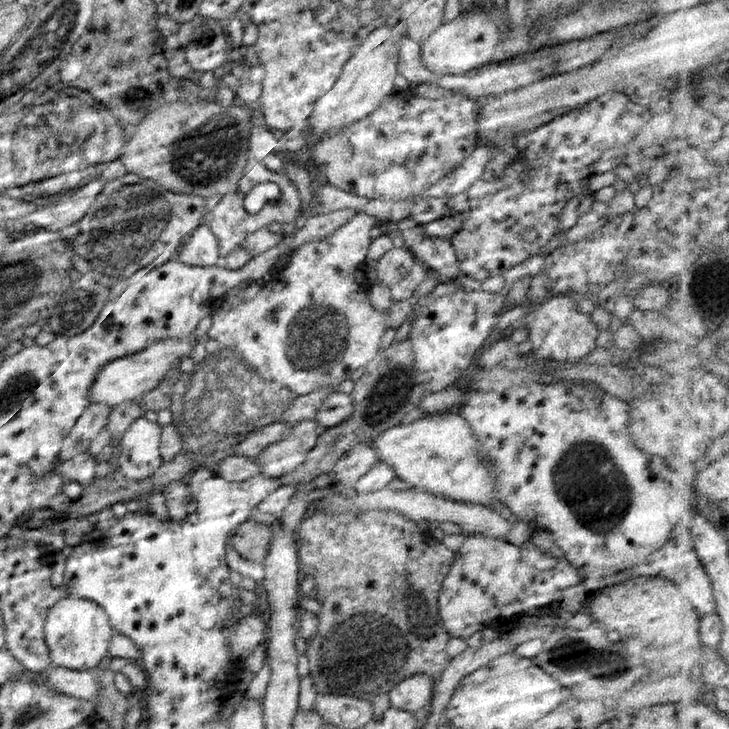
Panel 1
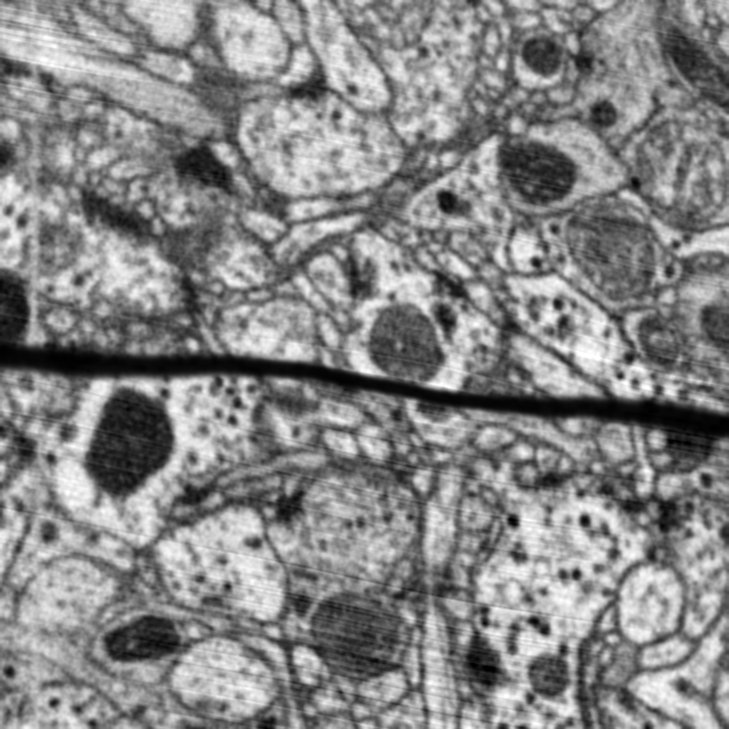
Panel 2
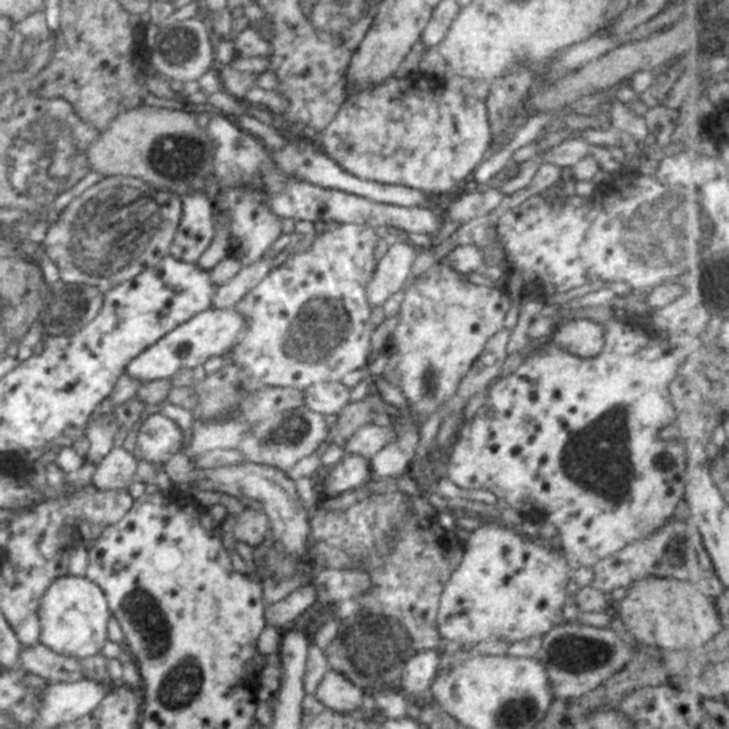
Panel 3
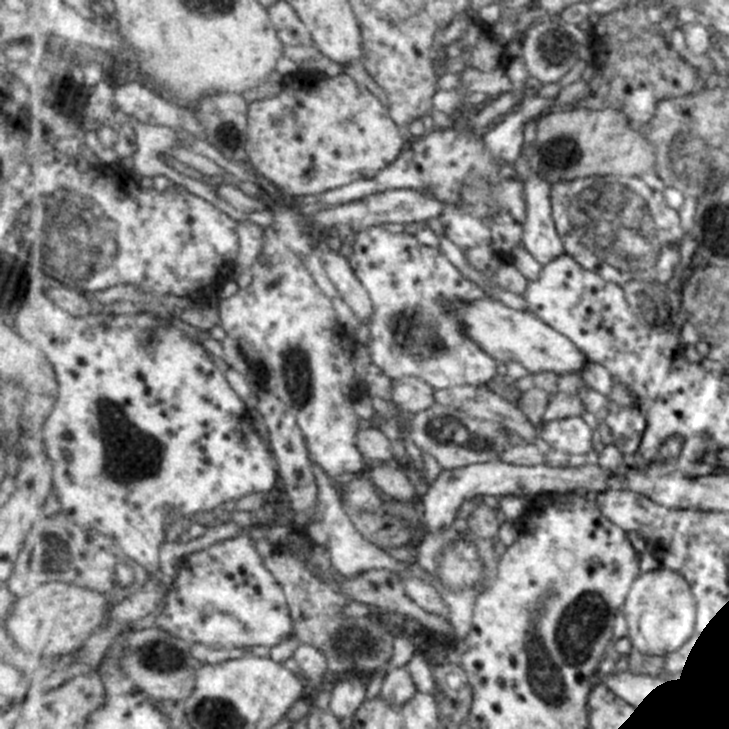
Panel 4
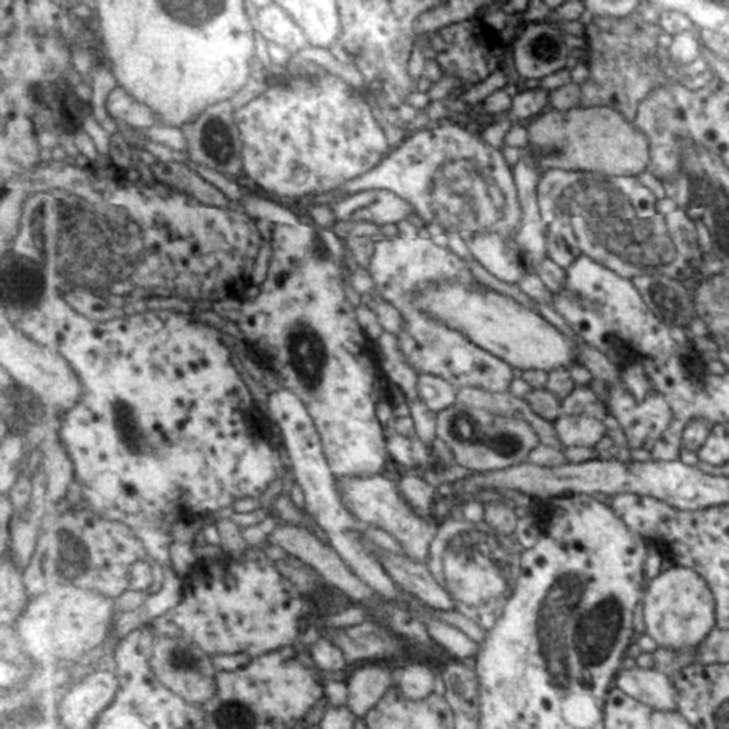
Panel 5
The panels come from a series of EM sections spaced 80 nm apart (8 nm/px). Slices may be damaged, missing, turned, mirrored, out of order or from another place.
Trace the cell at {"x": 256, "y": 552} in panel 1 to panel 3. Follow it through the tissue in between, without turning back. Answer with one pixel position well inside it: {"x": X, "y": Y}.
{"x": 250, "y": 527}

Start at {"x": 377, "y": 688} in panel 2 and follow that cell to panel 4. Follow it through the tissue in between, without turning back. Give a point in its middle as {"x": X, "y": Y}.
{"x": 398, "y": 688}

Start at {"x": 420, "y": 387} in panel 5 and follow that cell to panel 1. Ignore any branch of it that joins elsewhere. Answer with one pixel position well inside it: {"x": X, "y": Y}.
{"x": 333, "y": 409}

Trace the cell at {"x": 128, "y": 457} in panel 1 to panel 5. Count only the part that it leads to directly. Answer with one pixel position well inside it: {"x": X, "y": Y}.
{"x": 576, "y": 432}

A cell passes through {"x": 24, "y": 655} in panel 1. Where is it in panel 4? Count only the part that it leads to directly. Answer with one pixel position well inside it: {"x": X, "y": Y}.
{"x": 710, "y": 549}

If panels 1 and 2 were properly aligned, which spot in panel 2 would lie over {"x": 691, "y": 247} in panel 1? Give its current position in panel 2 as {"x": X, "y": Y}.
{"x": 25, "y": 261}

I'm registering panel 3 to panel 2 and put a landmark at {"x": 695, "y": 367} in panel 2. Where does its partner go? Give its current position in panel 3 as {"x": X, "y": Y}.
{"x": 30, "y": 337}

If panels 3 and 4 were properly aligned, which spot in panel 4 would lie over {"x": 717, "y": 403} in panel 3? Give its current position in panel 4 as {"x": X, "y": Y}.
{"x": 11, "y": 403}

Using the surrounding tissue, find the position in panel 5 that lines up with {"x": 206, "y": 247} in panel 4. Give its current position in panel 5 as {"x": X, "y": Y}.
{"x": 220, "y": 247}

